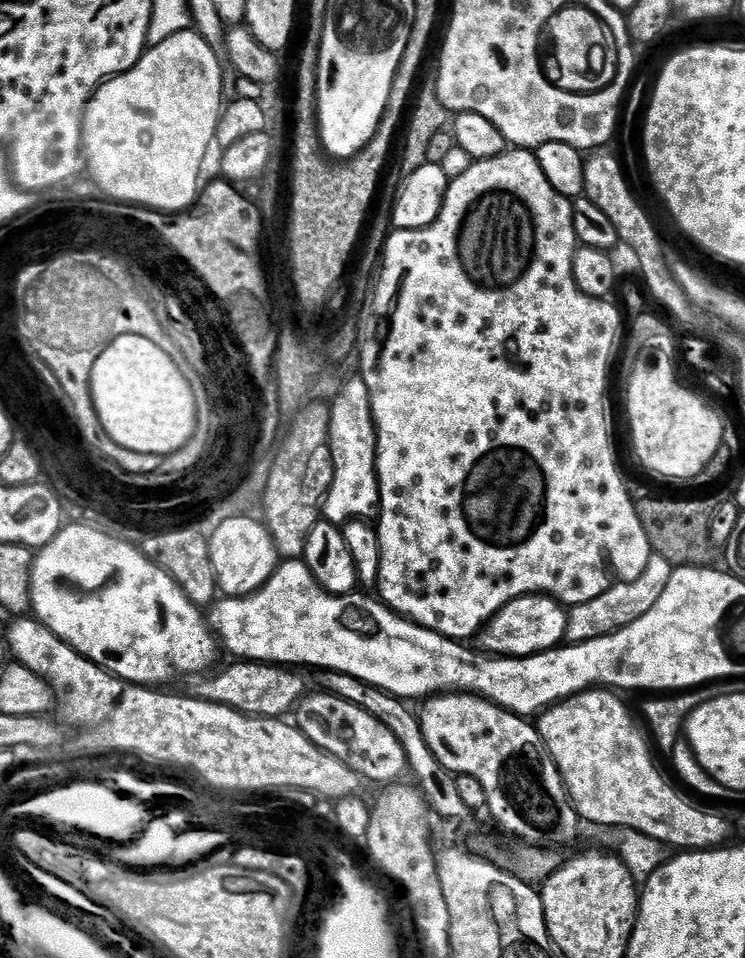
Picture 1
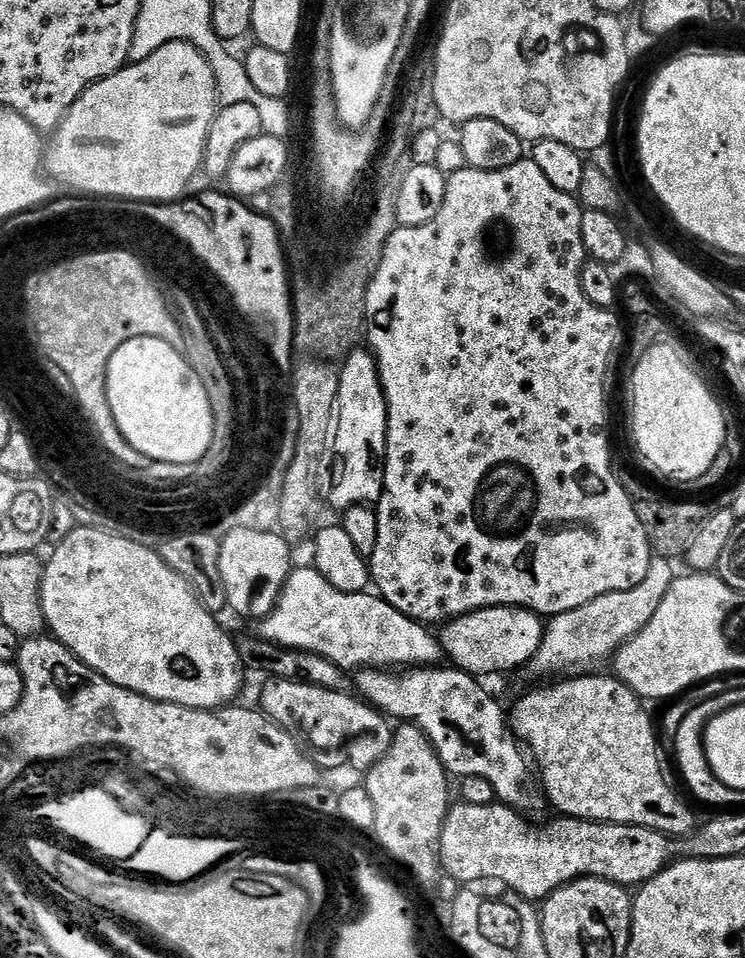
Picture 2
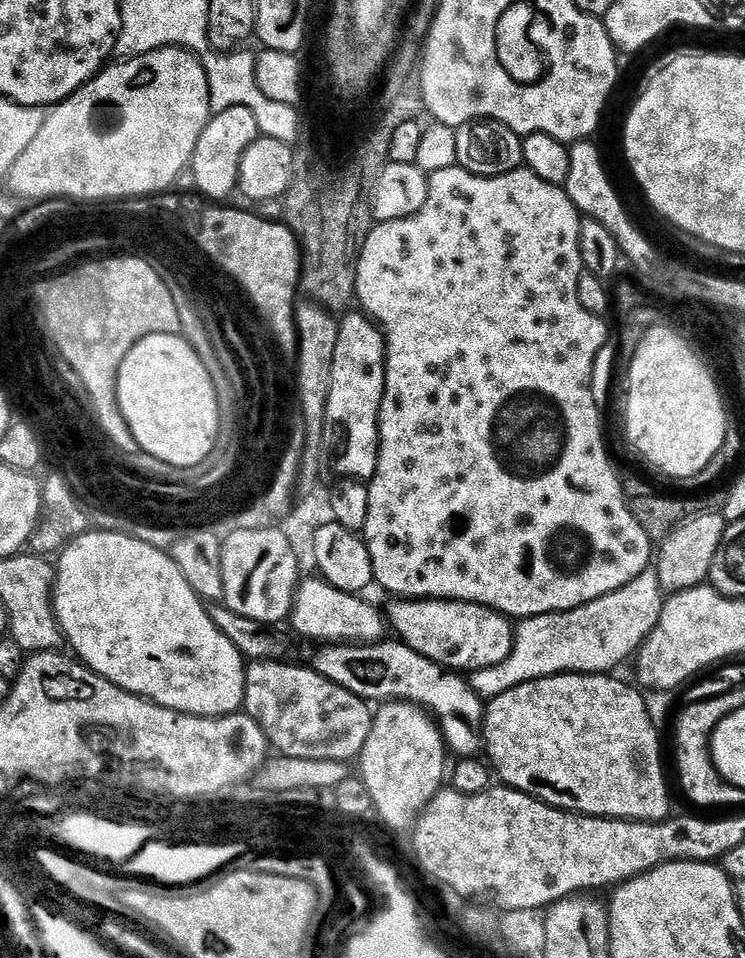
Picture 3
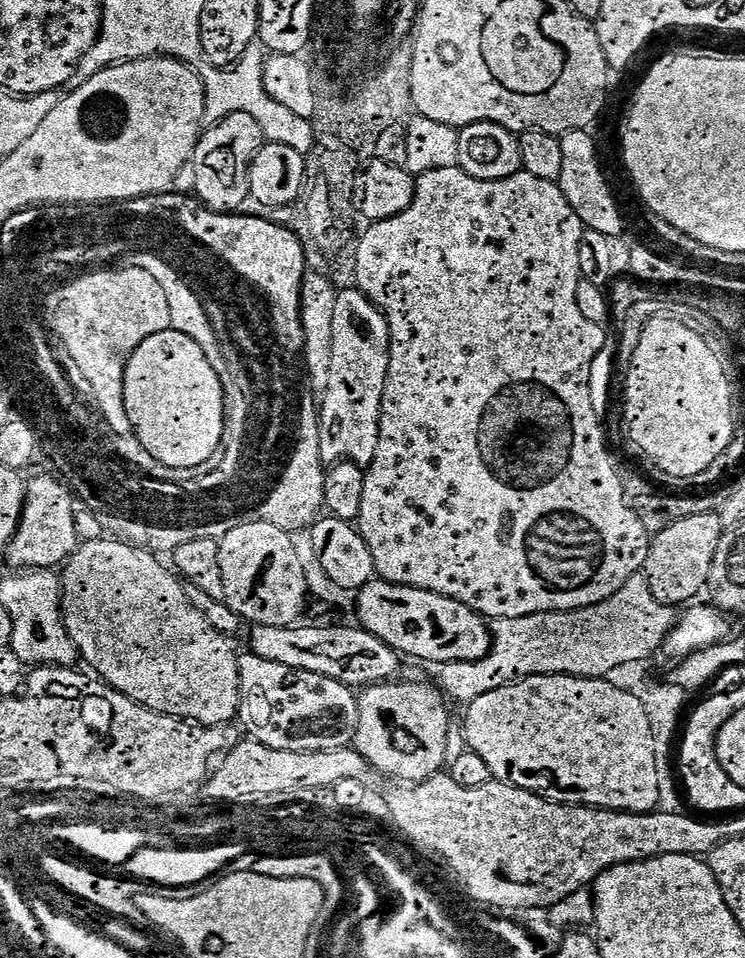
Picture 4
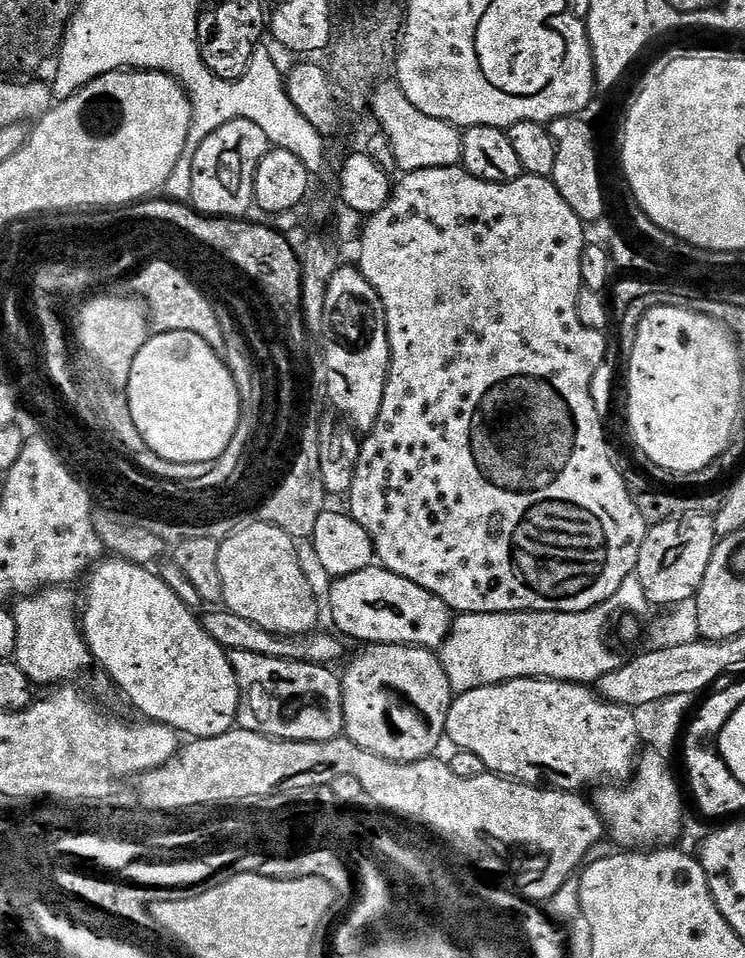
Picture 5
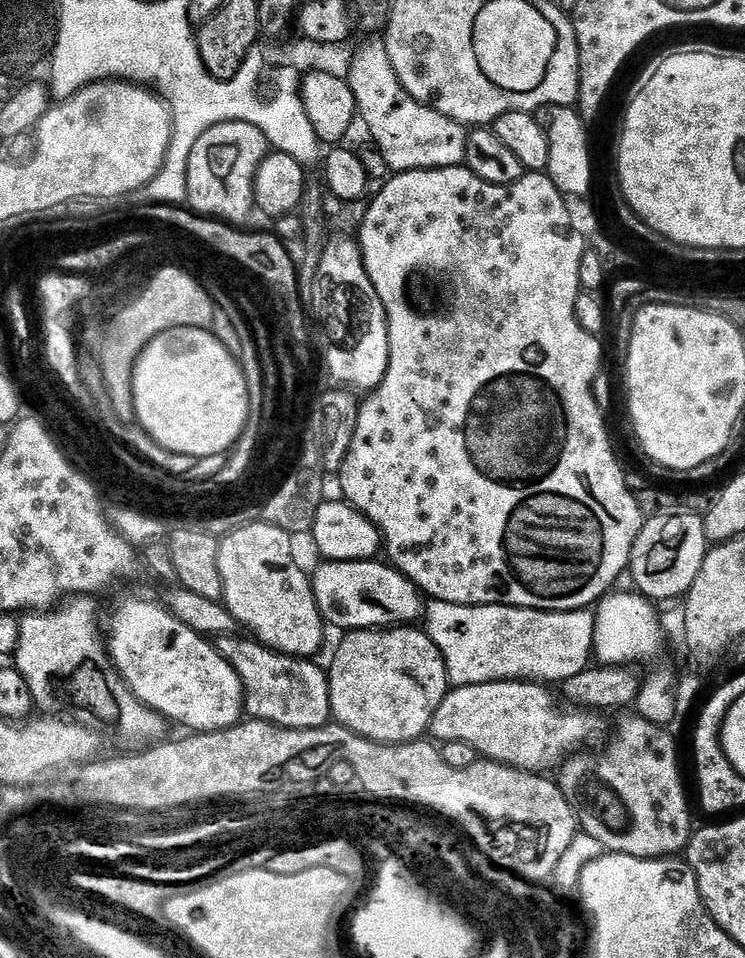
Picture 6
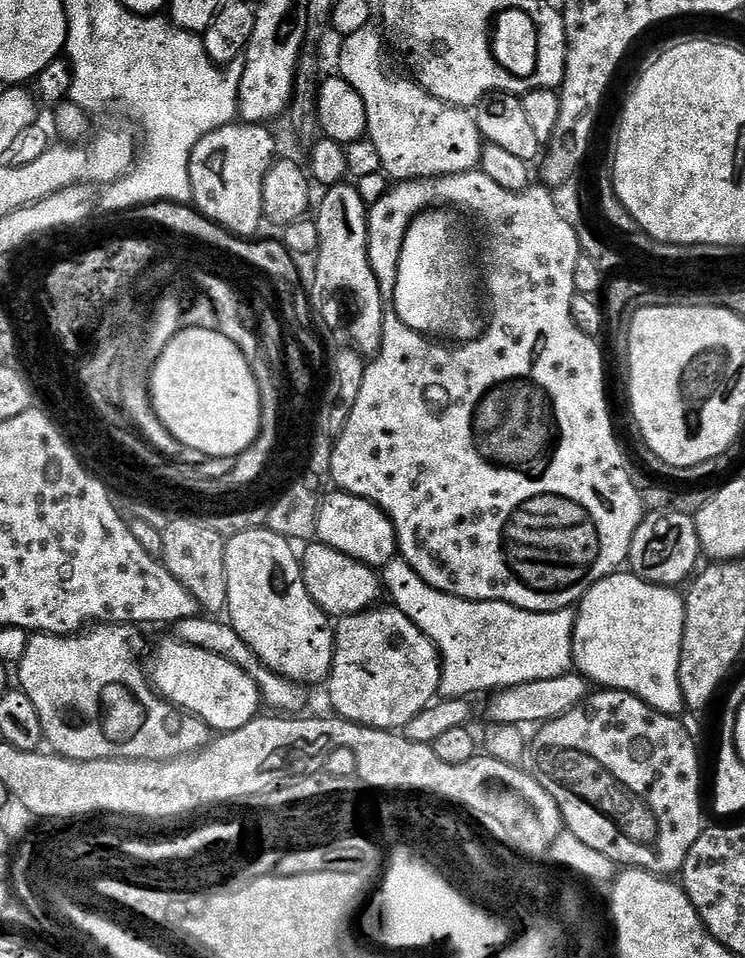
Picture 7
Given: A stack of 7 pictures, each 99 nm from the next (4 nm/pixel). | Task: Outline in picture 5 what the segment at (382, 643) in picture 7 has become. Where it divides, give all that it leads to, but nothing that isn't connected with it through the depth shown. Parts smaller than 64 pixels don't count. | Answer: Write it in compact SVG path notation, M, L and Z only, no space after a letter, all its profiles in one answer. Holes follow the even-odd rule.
M369 644L361 649L342 672L340 682L347 739L399 764L429 759L445 739L446 718L454 699L439 655L414 644Z

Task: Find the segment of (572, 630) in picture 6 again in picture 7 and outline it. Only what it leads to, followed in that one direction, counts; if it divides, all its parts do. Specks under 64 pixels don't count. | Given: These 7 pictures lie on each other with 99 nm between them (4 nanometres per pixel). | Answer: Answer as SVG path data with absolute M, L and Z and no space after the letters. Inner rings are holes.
M397 558L382 569L382 588L391 603L418 630L432 639L432 645L440 654L439 695L446 700L472 698L475 692L491 694L502 688L518 686L526 682L538 682L542 678L558 678L569 675L572 663L572 631L576 613L572 608L559 608L556 612L531 612L510 606L506 602L489 600L463 600L445 592L434 590L406 563Z

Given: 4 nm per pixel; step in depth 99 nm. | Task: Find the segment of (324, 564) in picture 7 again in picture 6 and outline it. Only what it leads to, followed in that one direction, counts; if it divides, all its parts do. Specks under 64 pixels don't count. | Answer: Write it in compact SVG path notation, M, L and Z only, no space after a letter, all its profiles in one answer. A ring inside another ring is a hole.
M379 559L375 560L324 560L320 562L320 565L316 568L316 573L313 571L311 573L310 579L312 582L312 593L314 594L314 598L316 599L316 605L318 606L318 610L320 611L321 616L324 617L325 621L329 625L332 624L336 628L344 628L343 630L363 630L366 628L390 628L393 626L412 626L417 623L416 619L421 619L422 616L422 604L420 608L420 600L422 601L421 593L418 591L416 585L411 584L408 579L404 577L404 575L397 570L397 568L393 568L391 563L383 562L384 564L380 564L381 561Z

